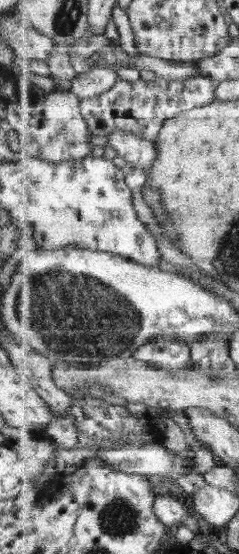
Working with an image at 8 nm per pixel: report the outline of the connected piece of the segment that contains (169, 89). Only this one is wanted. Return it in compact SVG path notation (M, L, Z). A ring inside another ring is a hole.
M158 76L153 82L144 79L136 82L120 80L111 91L82 100L82 114L95 135L108 136L121 129L156 144L167 120L191 114L196 108L210 106L215 101L216 84L212 79L202 76L184 82Z

